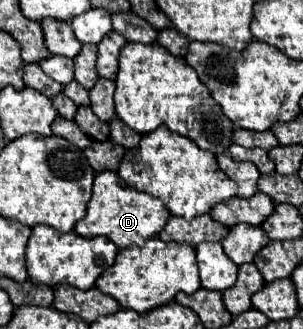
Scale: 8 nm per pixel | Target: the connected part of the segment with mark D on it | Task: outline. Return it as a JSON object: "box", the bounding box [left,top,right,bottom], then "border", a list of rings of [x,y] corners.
{"box":[75,172,171,248],"border":[[[101,172],[95,176],[93,182],[93,196],[89,202],[87,216],[77,222],[75,232],[85,238],[107,236],[113,244],[117,244],[117,248],[141,246],[145,244],[145,240],[157,236],[161,228],[165,228],[169,216],[171,216],[169,210],[155,196],[149,196],[145,192],[127,186],[117,176],[117,172]]]}

